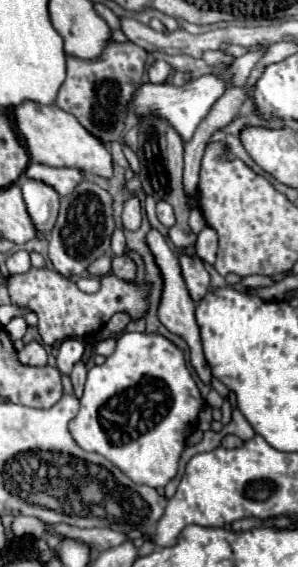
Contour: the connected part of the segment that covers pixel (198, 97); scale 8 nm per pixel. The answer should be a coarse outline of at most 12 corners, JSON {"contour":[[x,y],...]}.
{"contour":[[206,73],[184,87],[146,83],[130,109],[174,125],[184,145],[232,81]]}

